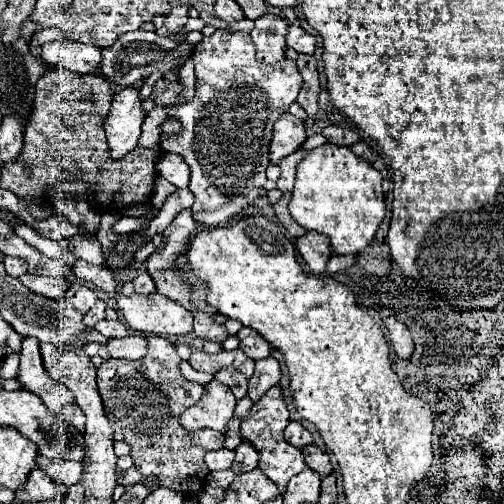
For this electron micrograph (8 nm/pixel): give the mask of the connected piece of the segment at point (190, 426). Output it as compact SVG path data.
M216 378L204 386L204 396L192 408L180 414L182 428L196 432L200 428L212 428L218 432L226 430L226 422L232 418L236 398L228 386L220 384Z

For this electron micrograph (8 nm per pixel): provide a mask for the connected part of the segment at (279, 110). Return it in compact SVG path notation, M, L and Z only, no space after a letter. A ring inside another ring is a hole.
M216 30L214 36L204 38L204 40L196 46L196 50L194 50L194 62L196 62L196 94L194 94L194 98L192 98L190 102L182 102L182 100L178 98L178 96L180 96L180 90L182 90L182 88L180 88L180 82L174 82L174 84L172 84L172 82L166 82L166 80L158 80L158 82L154 84L152 94L150 94L156 106L164 106L164 108L168 110L168 118L174 118L174 120L178 120L178 122L182 124L182 128L180 128L178 134L168 134L168 136L162 134L160 148L162 148L164 152L176 152L176 154L180 154L180 156L188 162L188 166L190 166L190 170L192 170L190 190L192 190L192 194L194 194L192 214L194 214L194 220L196 220L196 222L206 224L206 226L220 226L220 224L228 222L230 218L238 216L246 206L250 206L250 204L260 196L260 190L262 190L262 186L264 186L264 182L266 182L266 166L270 164L270 158L268 158L268 156L270 156L272 126L274 126L274 122L276 122L282 114L288 112L288 106L296 100L296 96L298 96L300 88L302 88L302 76L300 76L300 72L298 72L298 68L296 68L296 62L292 62L292 60L280 60L276 66L262 66L262 64L256 62L254 56L256 56L256 48L254 48L254 44L252 44L248 32L230 34L230 32L226 32L226 30Z

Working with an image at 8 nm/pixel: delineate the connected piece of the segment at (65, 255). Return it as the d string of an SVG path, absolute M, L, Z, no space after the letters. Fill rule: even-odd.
M26 224L18 226L18 228L16 228L16 234L18 234L20 238L24 238L30 246L34 246L36 250L40 250L42 254L46 254L46 256L50 256L50 258L62 258L70 268L72 268L72 264L76 262L76 258L74 258L74 254L70 252L70 248L68 248L66 242L56 242L56 240L50 240L50 238L42 238L40 234L36 234L34 228L30 228L30 226L26 226Z

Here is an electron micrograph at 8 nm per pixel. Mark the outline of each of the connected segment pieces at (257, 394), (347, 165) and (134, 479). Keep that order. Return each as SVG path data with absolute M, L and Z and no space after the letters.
M268 356L264 360L258 360L254 374L248 378L248 396L250 396L250 400L252 402L260 400L268 392L268 388L272 388L280 382L280 376L282 376L280 364L272 356Z
M328 142L320 148L310 150L304 156L304 160L298 164L290 212L292 212L294 220L298 224L302 224L306 230L314 230L314 232L330 236L334 254L360 254L374 238L374 234L386 214L384 192L382 192L382 174L370 162L358 158L348 146L336 146L336 144Z
M132 466L131 468L127 469L124 473L124 476L122 479L117 480L117 483L127 487L128 484L136 484L140 481L140 478L142 477L142 474L140 474L140 471L135 466Z

